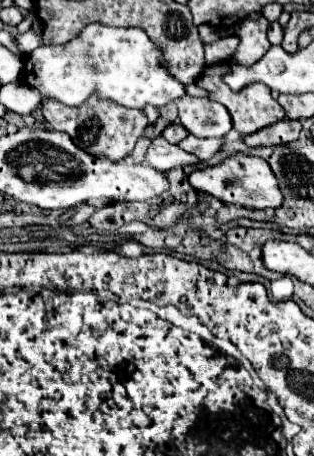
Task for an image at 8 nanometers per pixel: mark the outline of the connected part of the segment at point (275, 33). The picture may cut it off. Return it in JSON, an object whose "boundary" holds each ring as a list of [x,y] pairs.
{"boundary":[[[278,21],[270,23],[267,36],[271,45],[281,45],[283,35],[283,27],[281,27]]]}

